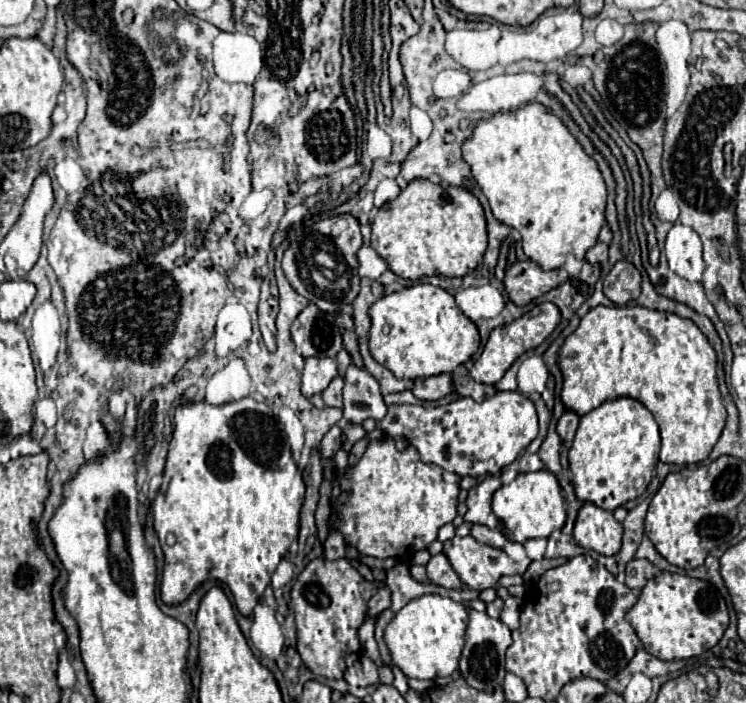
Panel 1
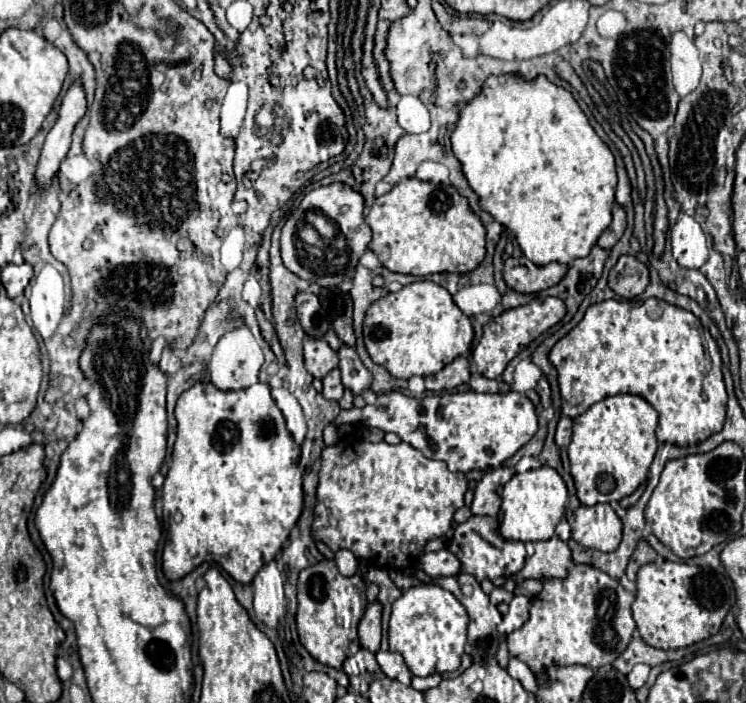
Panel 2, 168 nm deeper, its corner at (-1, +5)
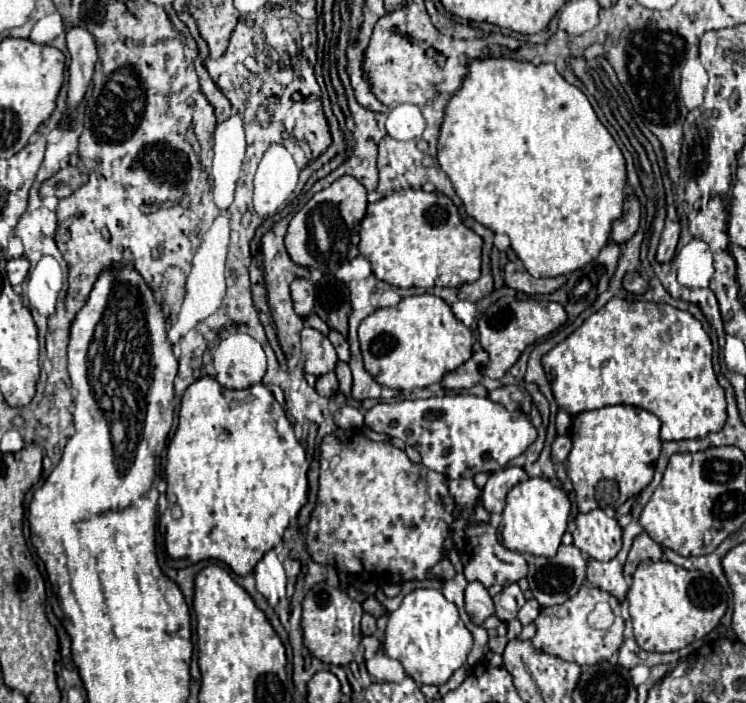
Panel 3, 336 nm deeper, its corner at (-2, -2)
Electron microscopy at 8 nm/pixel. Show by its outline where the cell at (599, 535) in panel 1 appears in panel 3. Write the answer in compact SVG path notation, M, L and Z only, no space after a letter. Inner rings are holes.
M600 508L588 514L578 514L572 536L576 548L600 562L610 562L622 548L622 528L616 518L610 518Z

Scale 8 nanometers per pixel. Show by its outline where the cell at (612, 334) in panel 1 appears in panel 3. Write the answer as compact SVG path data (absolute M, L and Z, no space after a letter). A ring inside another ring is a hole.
M612 298L604 308L586 318L574 334L554 346L542 358L542 364L556 404L572 416L614 404L638 406L660 418L662 440L706 438L710 432L720 432L726 422L726 398L714 372L710 336L692 314L668 304Z

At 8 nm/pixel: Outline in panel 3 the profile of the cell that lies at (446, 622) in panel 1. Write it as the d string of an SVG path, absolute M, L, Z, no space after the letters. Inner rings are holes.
M420 588L404 596L402 604L390 612L384 650L386 656L400 660L406 674L416 684L444 684L462 664L472 648L472 634L464 626L458 608L440 590Z

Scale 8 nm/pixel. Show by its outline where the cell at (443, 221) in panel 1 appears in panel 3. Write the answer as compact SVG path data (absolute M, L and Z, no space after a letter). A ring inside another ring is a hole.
M400 190L390 196L368 204L366 218L360 222L360 252L372 264L372 272L376 278L400 286L462 286L466 282L474 282L480 278L480 254L482 254L482 238L462 224L458 208L454 202L442 192L424 192L424 190Z

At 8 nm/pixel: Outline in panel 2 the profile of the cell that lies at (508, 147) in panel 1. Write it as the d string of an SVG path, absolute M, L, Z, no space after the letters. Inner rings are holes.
M505 73L505 75L489 75L481 87L481 91L463 105L463 109L459 111L459 119L455 123L455 129L451 133L451 149L453 155L457 157L457 161L463 167L463 175L469 183L469 187L477 193L479 197L479 205L495 219L499 221L505 229L513 231L523 255L527 259L531 259L533 263L539 265L547 265L547 263L571 263L579 257L587 257L591 247L597 243L599 235L609 227L611 223L611 209L615 205L615 187L617 187L617 171L615 171L615 157L609 149L609 145L595 133L595 129L591 127L587 115L581 111L579 103L573 99L573 95L563 89L557 87L555 83L551 83L545 75L537 75L535 79L525 79L519 73Z

